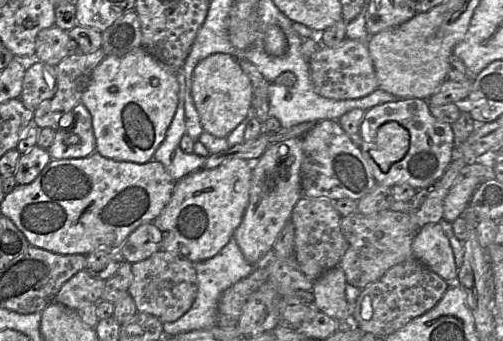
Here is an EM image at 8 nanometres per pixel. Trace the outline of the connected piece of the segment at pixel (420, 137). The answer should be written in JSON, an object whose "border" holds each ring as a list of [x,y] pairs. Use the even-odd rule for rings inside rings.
{"border":[[[418,98],[398,99],[368,109],[361,128],[362,144],[360,150],[368,162],[377,184],[393,187],[408,184],[416,190],[424,189],[442,177],[452,162],[454,133],[448,123],[437,120],[430,112],[427,100]],[[387,122],[397,122],[408,130],[410,147],[405,157],[394,163],[389,170],[382,170],[372,154],[378,129]]]}

